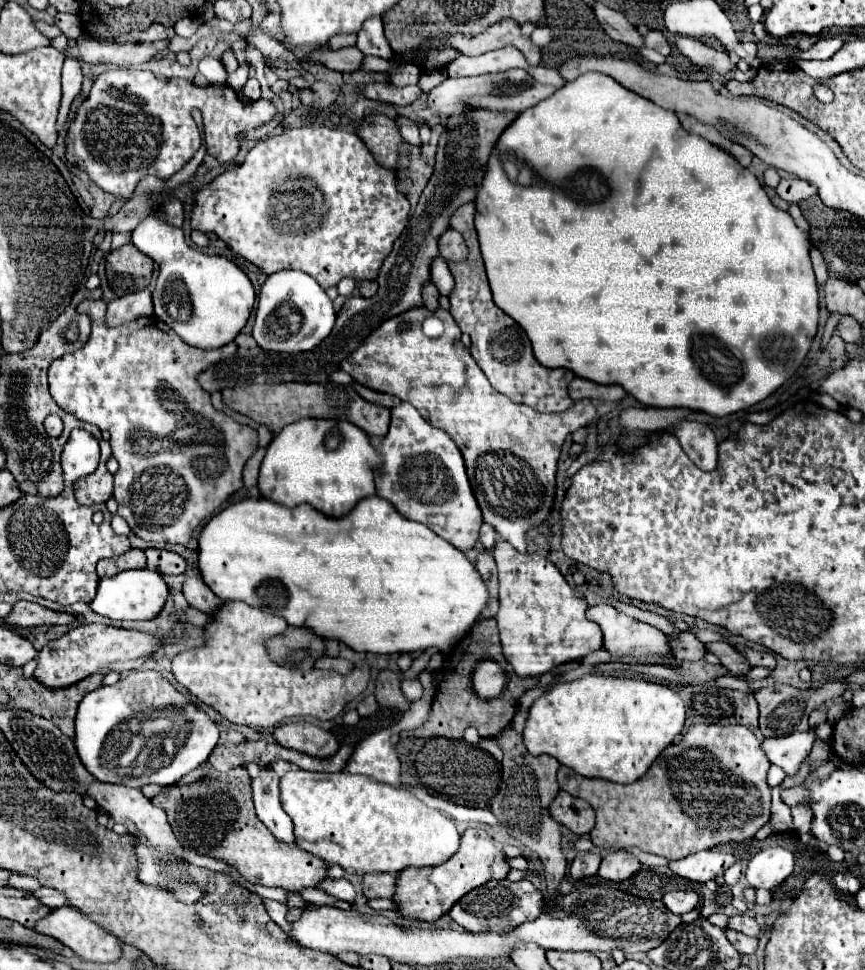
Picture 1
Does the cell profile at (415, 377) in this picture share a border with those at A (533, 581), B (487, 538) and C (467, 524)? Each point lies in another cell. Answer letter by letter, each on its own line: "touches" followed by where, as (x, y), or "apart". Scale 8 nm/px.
A: touches (515, 548)
B: touches (491, 525)
C: touches (459, 451)

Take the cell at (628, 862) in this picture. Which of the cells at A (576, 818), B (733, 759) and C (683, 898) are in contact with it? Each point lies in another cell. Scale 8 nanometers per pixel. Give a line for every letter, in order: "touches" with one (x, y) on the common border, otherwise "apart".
A: apart
B: touches (615, 850)
C: apart

